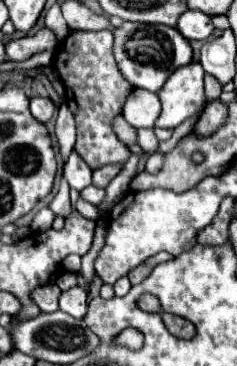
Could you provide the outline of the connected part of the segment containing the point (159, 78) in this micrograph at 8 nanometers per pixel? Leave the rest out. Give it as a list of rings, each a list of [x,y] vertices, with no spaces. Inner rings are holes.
[[[124,21],[120,27],[116,27],[112,53],[124,79],[134,89],[146,89],[152,93],[156,93],[166,83],[172,71],[192,61],[192,47],[178,29],[168,25],[140,25],[130,21]]]

